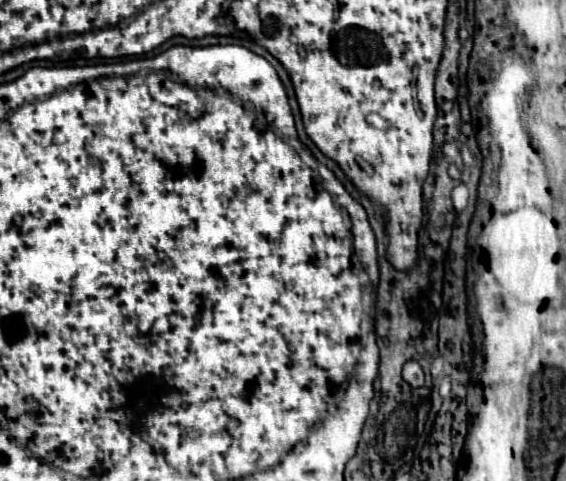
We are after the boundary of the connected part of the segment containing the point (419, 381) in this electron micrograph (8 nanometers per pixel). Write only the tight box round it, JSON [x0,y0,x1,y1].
[402,360,424,387]

